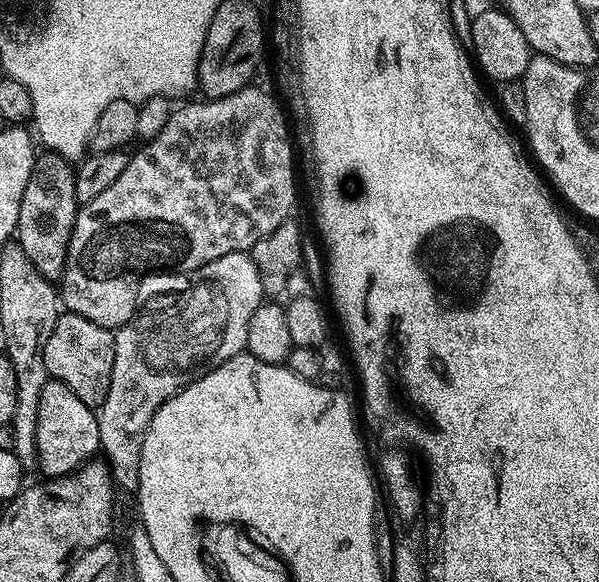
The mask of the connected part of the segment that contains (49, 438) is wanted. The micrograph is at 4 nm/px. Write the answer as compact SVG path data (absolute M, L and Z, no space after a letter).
M49 378L46 385L42 385L42 397L38 397L38 433L36 434L36 458L39 470L48 477L59 477L71 475L72 472L84 466L93 458L92 454L100 451L100 438L98 437L97 412L91 407L82 405L66 385L62 385L58 380Z

